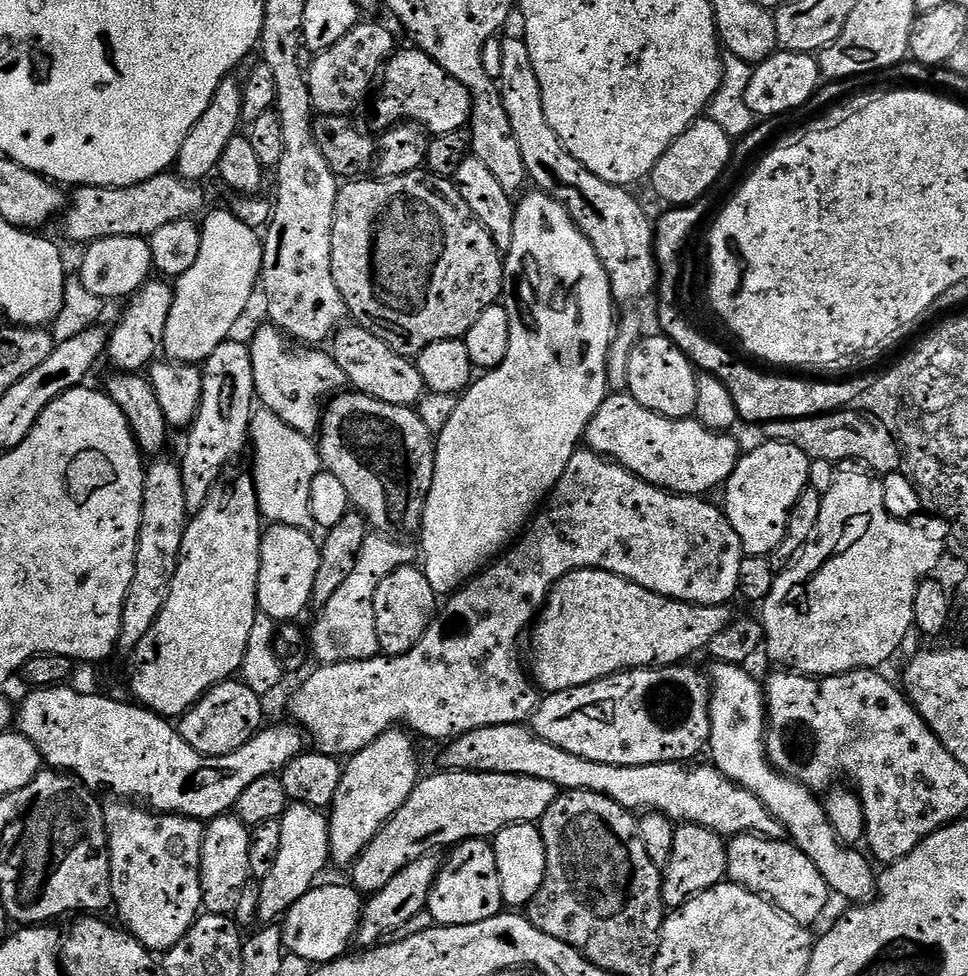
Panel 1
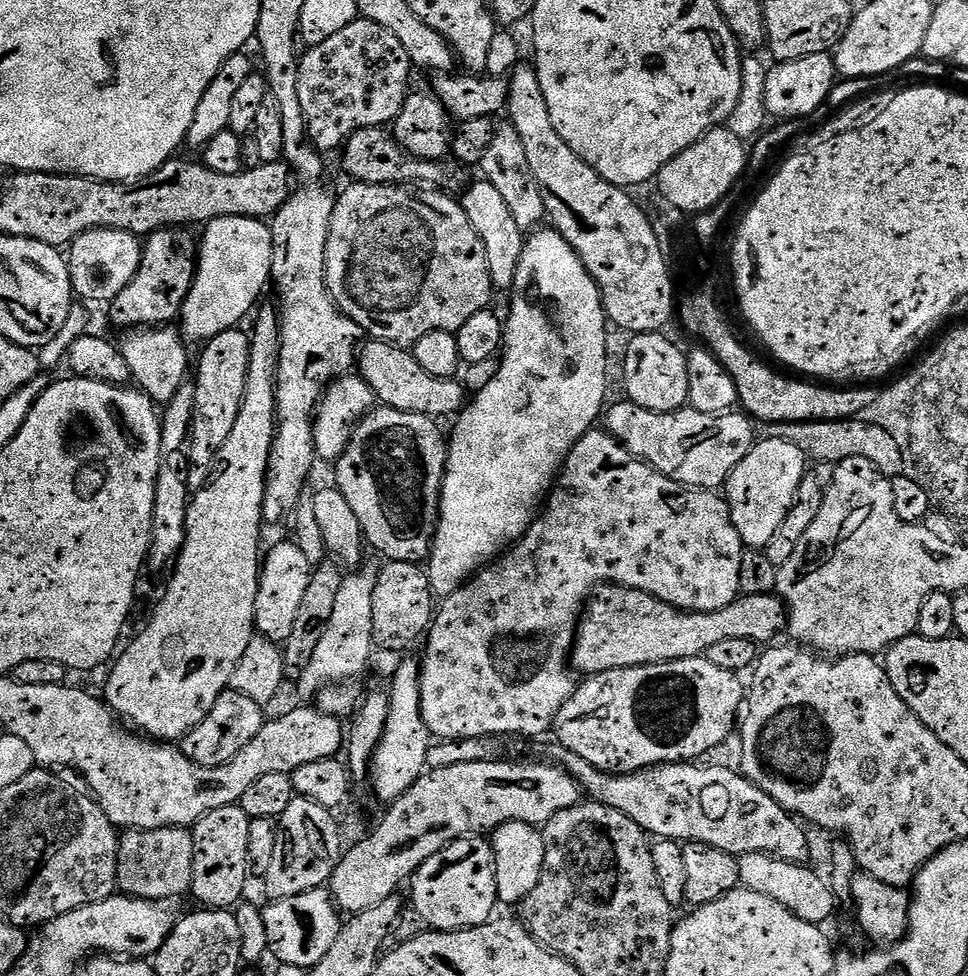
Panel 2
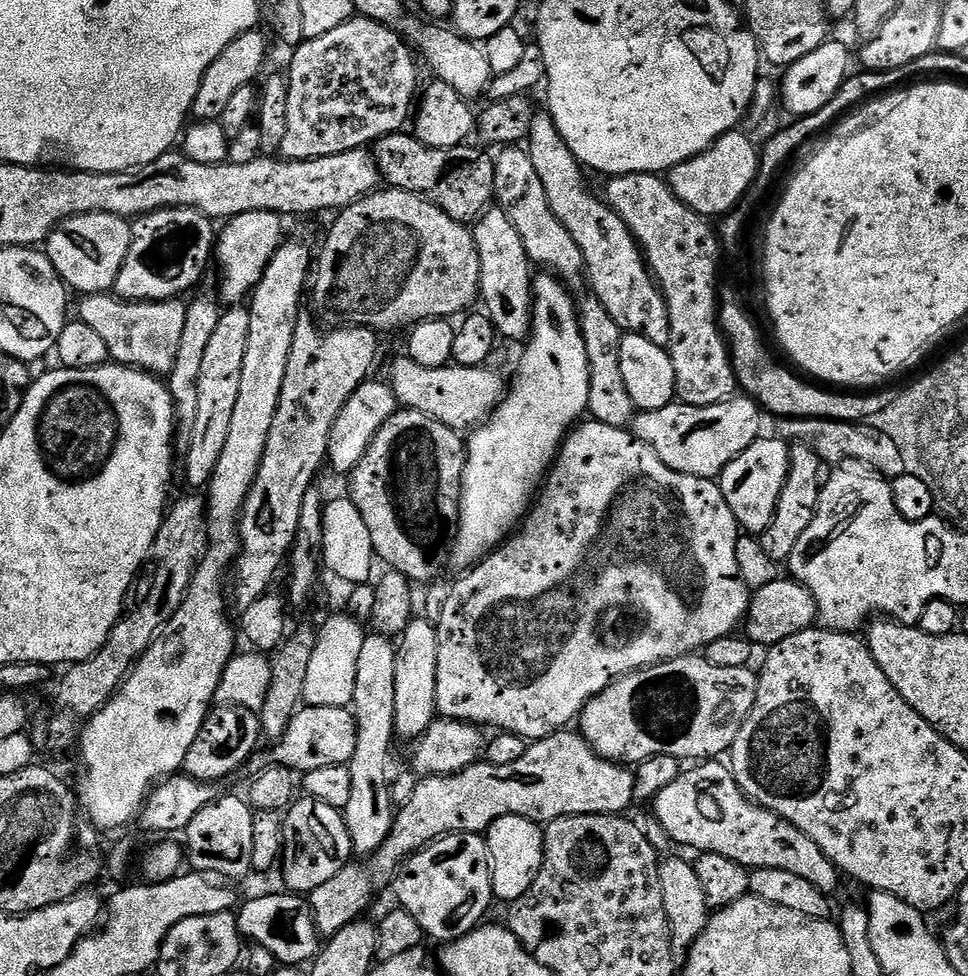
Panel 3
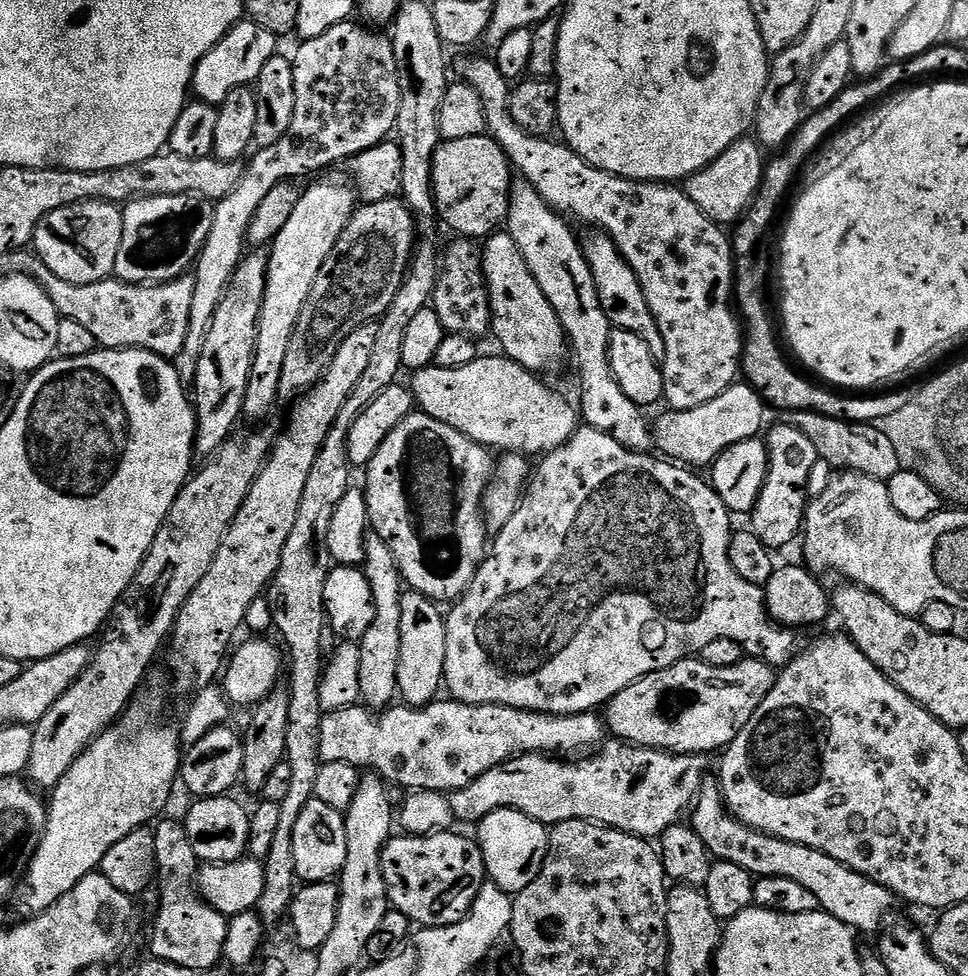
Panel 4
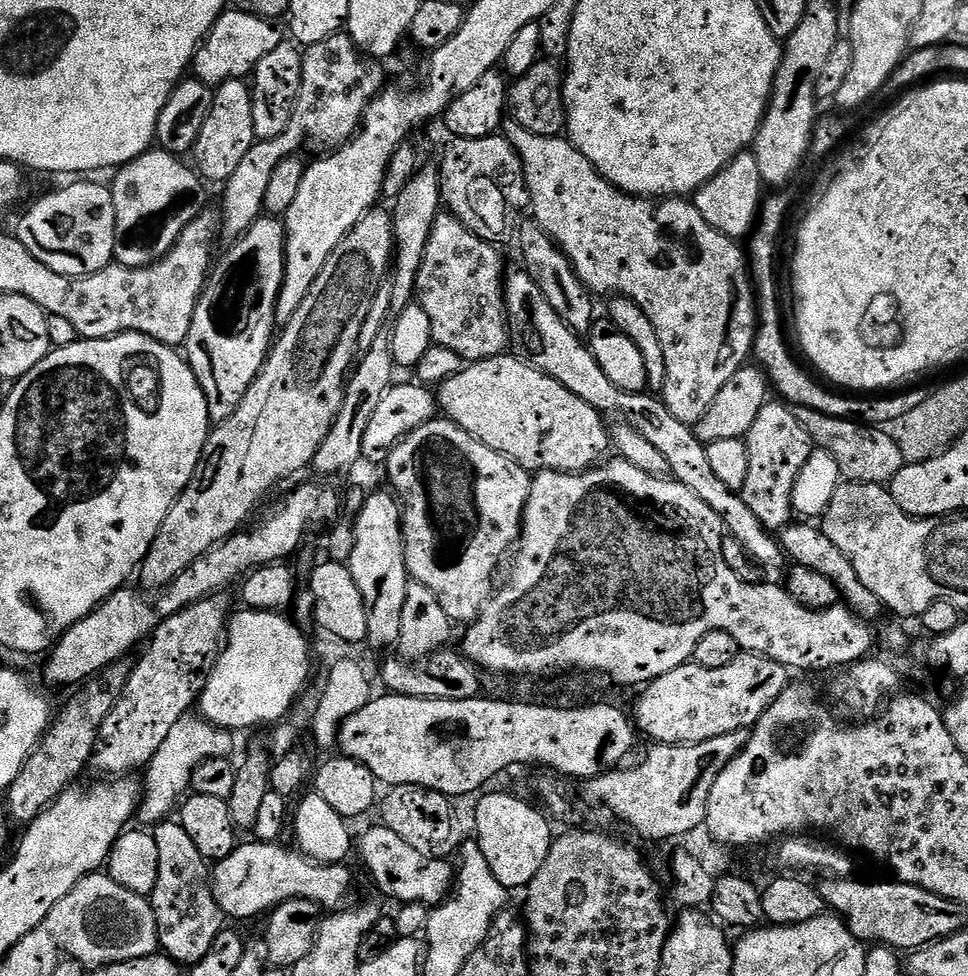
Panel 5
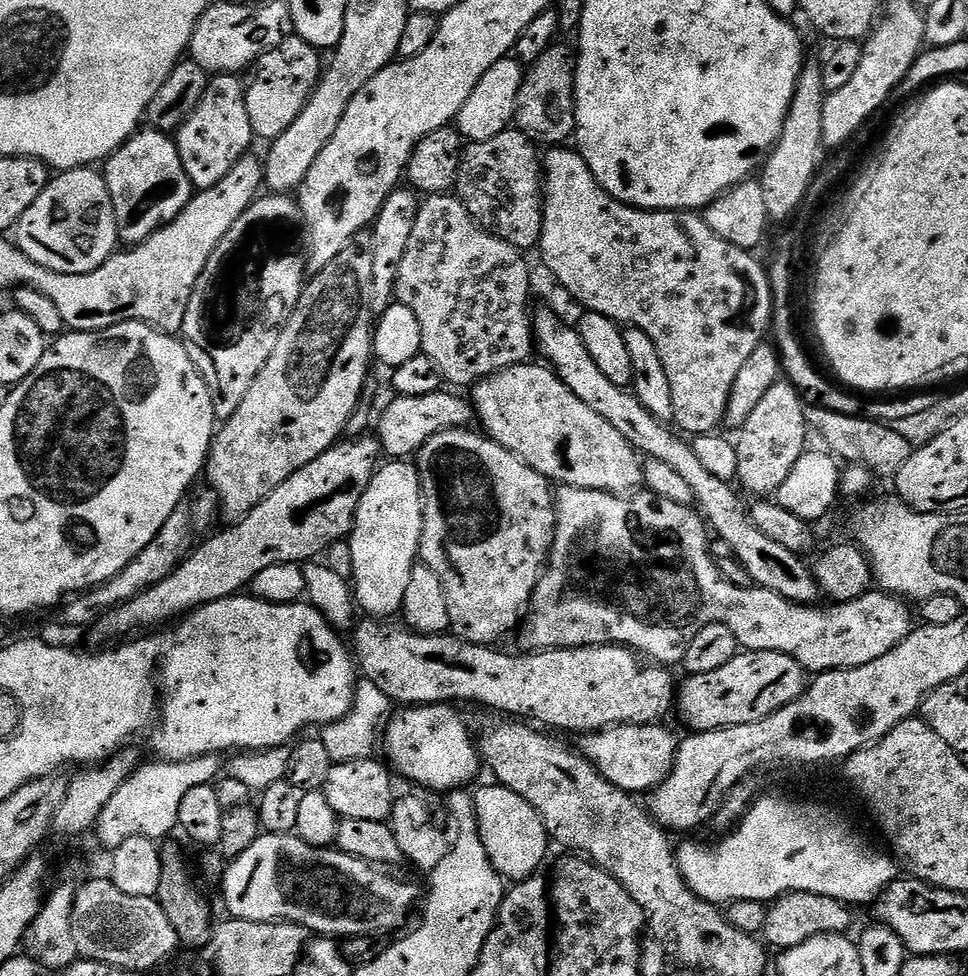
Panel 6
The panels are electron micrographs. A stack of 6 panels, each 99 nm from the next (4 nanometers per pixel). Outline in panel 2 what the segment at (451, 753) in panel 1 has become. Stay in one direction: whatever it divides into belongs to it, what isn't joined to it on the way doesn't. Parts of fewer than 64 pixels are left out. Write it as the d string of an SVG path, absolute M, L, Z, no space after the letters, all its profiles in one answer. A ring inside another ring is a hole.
M558 742L553 743L552 756L550 756L551 763L559 764L570 775L579 782L581 789L585 793L588 792L593 801L597 804L605 804L614 810L618 810L622 814L626 814L626 818L634 821L645 834L652 838L659 838L661 840L674 840L677 842L691 842L694 844L709 844L718 850L722 850L726 854L734 857L745 856L746 854L754 854L755 852L767 852L769 856L777 856L780 860L785 860L791 864L799 864L807 861L808 856L808 836L804 833L805 825L801 823L797 817L782 807L778 802L774 802L774 798L770 794L766 794L758 786L754 786L754 782L750 782L743 776L735 767L723 768L720 764L704 764L708 762L681 762L678 764L658 764L650 768L643 769L638 772L629 772L627 774L613 774L610 772L603 772L594 766L590 766L590 762L586 762L586 758L578 758L578 754L574 754L570 750L566 750L566 746L562 746Z

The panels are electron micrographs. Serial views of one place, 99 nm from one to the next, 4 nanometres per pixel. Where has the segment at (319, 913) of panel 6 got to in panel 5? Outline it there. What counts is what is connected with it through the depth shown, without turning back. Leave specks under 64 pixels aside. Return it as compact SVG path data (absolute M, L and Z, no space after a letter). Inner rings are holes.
M280 842L274 844L251 843L241 843L226 859L219 861L211 869L213 896L217 900L218 906L224 911L225 917L232 919L233 916L236 920L248 920L251 916L262 915L261 917L263 917L265 914L271 913L272 909L282 902L297 898L314 902L324 910L340 910L349 903L348 895L352 892L352 872L348 869L347 863L317 864L291 847L289 847L290 849L283 848L283 843Z

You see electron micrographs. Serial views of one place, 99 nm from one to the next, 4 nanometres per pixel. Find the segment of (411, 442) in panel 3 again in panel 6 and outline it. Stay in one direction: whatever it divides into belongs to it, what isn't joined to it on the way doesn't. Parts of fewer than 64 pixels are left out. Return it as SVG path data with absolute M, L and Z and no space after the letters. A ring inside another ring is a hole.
M467 427L451 428L445 432L434 434L420 447L414 457L416 471L420 474L420 489L424 492L424 521L422 522L422 542L420 543L419 559L434 574L438 574L438 582L442 582L442 590L446 590L446 610L450 610L450 629L455 635L469 640L472 644L485 646L499 645L499 640L508 632L511 624L519 625L526 609L532 603L532 591L536 588L540 575L548 563L548 556L552 553L552 543L556 537L556 501L553 485L538 470L534 470L520 456L515 456L498 442L494 442L486 434L479 431L468 432Z

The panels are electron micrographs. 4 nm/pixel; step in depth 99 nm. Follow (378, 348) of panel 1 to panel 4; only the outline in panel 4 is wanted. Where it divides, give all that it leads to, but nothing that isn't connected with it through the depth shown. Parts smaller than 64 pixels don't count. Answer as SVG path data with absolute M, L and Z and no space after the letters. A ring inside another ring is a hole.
M503 354L495 355L477 355L476 360L470 362L470 366L454 370L435 366L415 369L411 373L410 381L415 407L438 422L446 422L446 426L466 434L466 438L484 445L489 450L501 448L499 451L504 454L523 454L528 458L540 458L553 452L555 448L561 448L576 433L577 409L568 405L566 397L559 396L552 388L547 388L537 373L528 372L518 362L509 360Z

